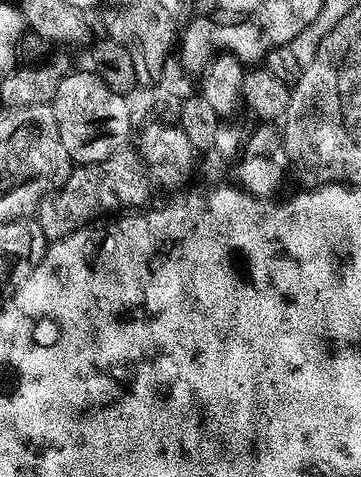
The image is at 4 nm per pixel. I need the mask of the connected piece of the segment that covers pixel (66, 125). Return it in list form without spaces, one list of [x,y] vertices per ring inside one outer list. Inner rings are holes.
[[[74,71],[64,75],[61,85],[57,85],[53,104],[57,129],[69,157],[76,164],[100,163],[128,146],[127,138],[133,130],[131,104],[128,96],[109,89],[109,85],[105,85],[94,71]]]

